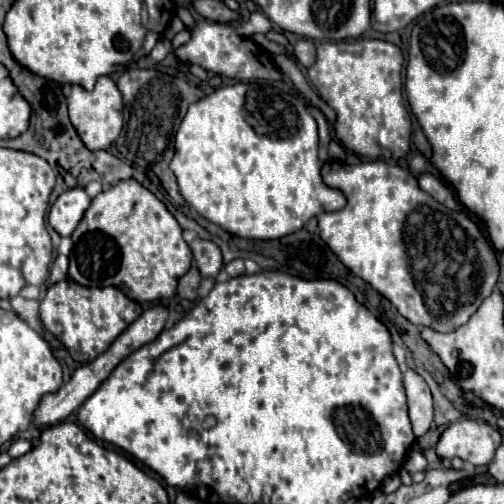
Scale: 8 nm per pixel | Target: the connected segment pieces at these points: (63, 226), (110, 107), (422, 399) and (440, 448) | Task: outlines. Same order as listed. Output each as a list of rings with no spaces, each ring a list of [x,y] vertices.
[[[70,188],[64,194],[60,194],[52,204],[48,222],[60,236],[70,236],[76,230],[88,206],[90,196],[84,192],[84,188]]]
[[[100,76],[92,92],[84,90],[78,84],[72,84],[68,92],[68,110],[70,110],[70,120],[78,136],[92,150],[110,148],[110,144],[118,138],[122,130],[122,94],[110,76]]]
[[[410,368],[404,372],[404,388],[408,396],[408,408],[410,408],[410,420],[412,420],[414,434],[422,436],[430,430],[432,416],[434,416],[430,388],[426,380]]]
[[[468,418],[452,422],[442,432],[436,444],[436,454],[440,458],[462,458],[474,466],[486,466],[500,442],[502,436],[494,426]]]

